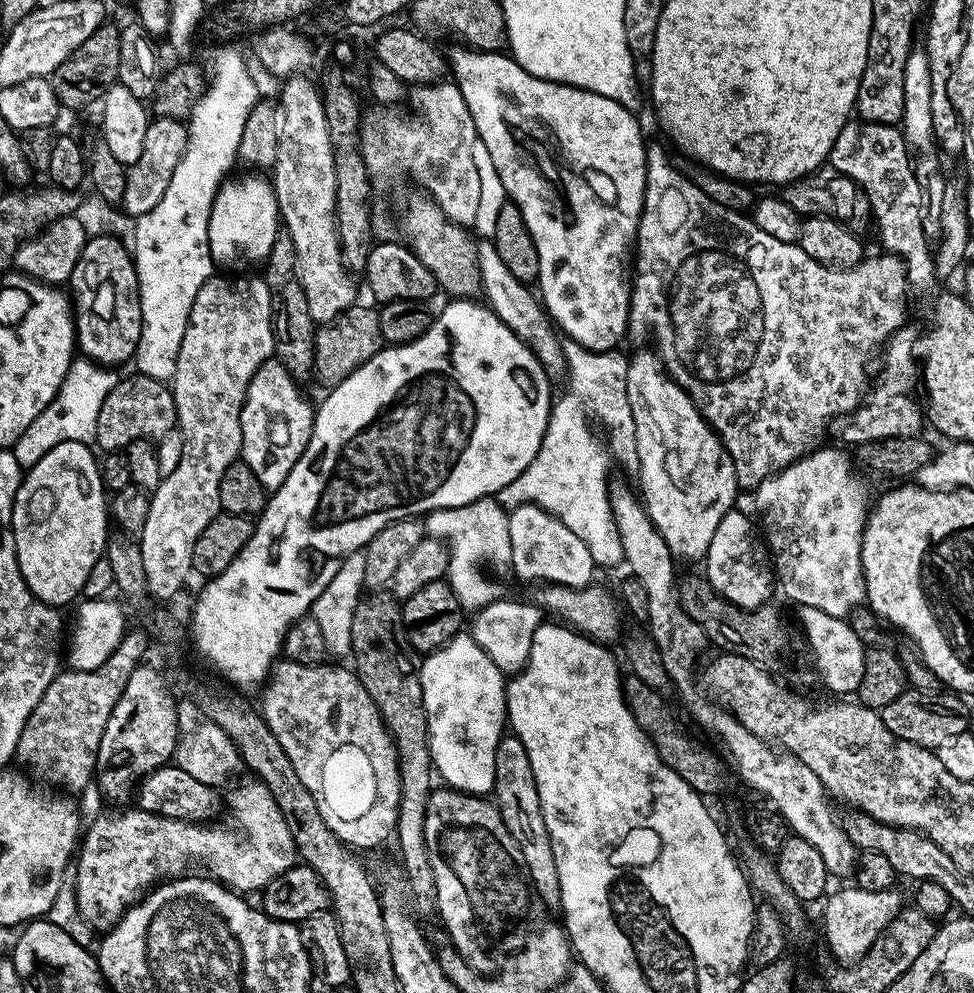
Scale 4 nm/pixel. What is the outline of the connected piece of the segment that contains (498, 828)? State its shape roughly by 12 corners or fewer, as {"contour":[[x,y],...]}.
{"contour":[[433,787],[426,850],[451,945],[475,972],[542,913],[491,799]]}

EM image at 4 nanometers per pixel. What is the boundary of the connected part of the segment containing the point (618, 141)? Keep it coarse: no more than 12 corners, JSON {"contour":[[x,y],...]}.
{"contour":[[450,56],[538,250],[551,323],[628,332],[648,150],[633,109]]}

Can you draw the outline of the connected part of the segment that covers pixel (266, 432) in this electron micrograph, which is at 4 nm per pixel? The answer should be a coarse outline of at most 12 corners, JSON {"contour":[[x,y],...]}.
{"contour":[[273,358],[242,408],[241,457],[275,490],[310,442],[314,404]]}

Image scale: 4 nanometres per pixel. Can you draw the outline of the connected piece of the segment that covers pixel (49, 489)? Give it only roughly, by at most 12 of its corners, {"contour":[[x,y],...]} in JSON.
{"contour":[[83,440],[14,498],[26,586],[65,606],[105,555],[110,504]]}

